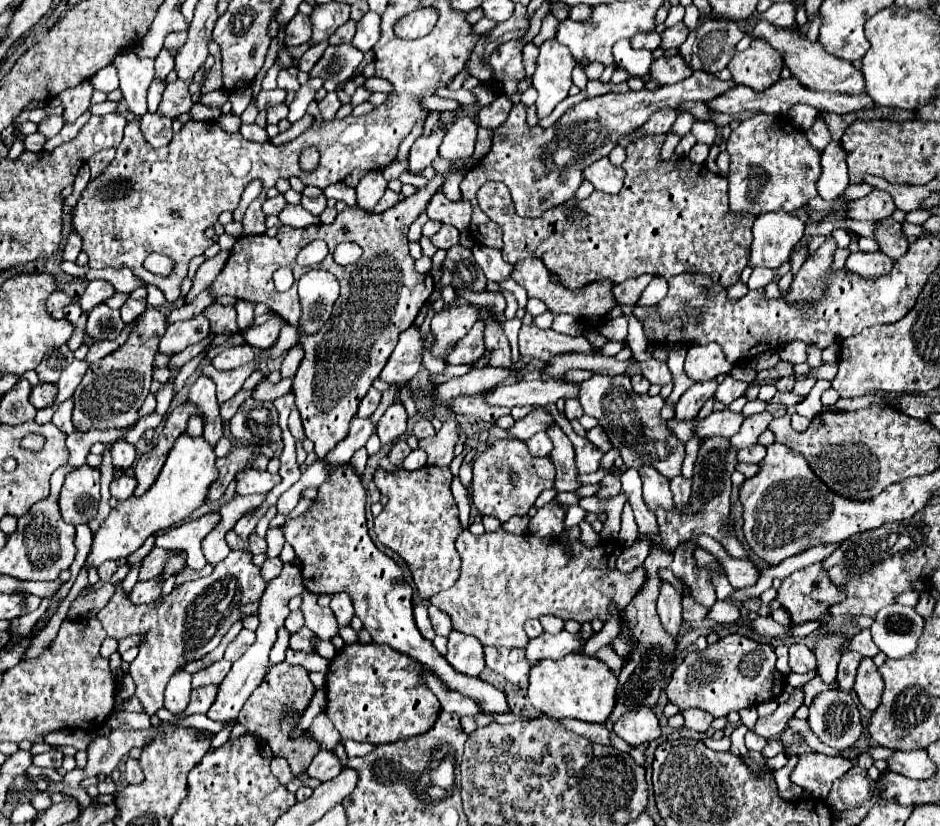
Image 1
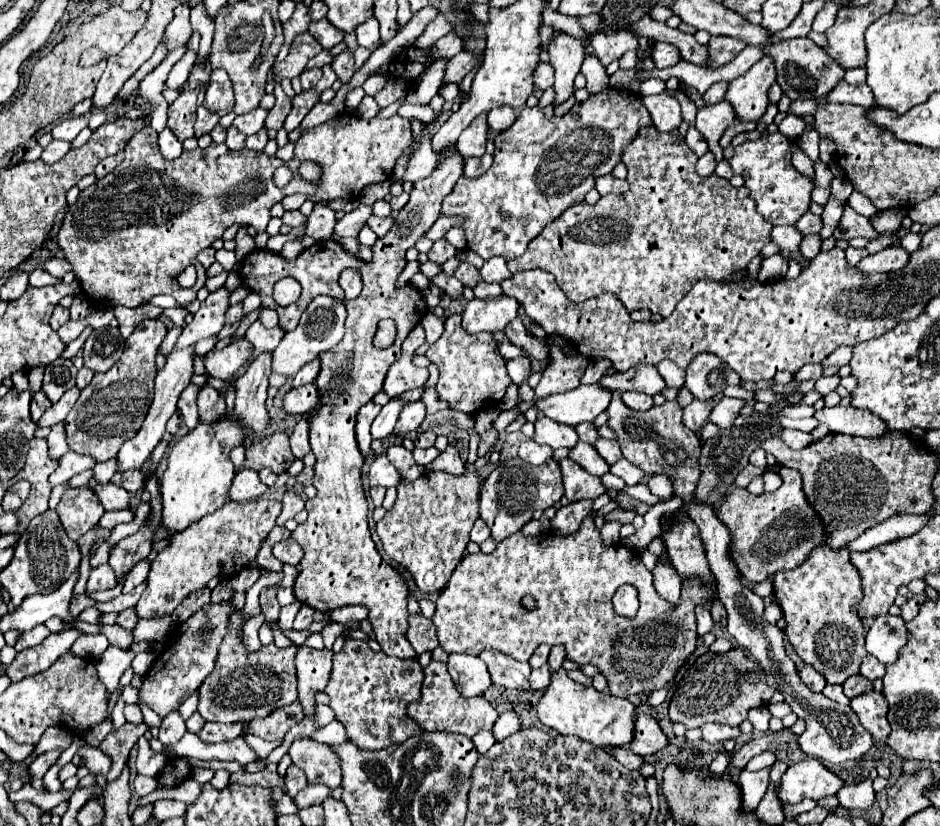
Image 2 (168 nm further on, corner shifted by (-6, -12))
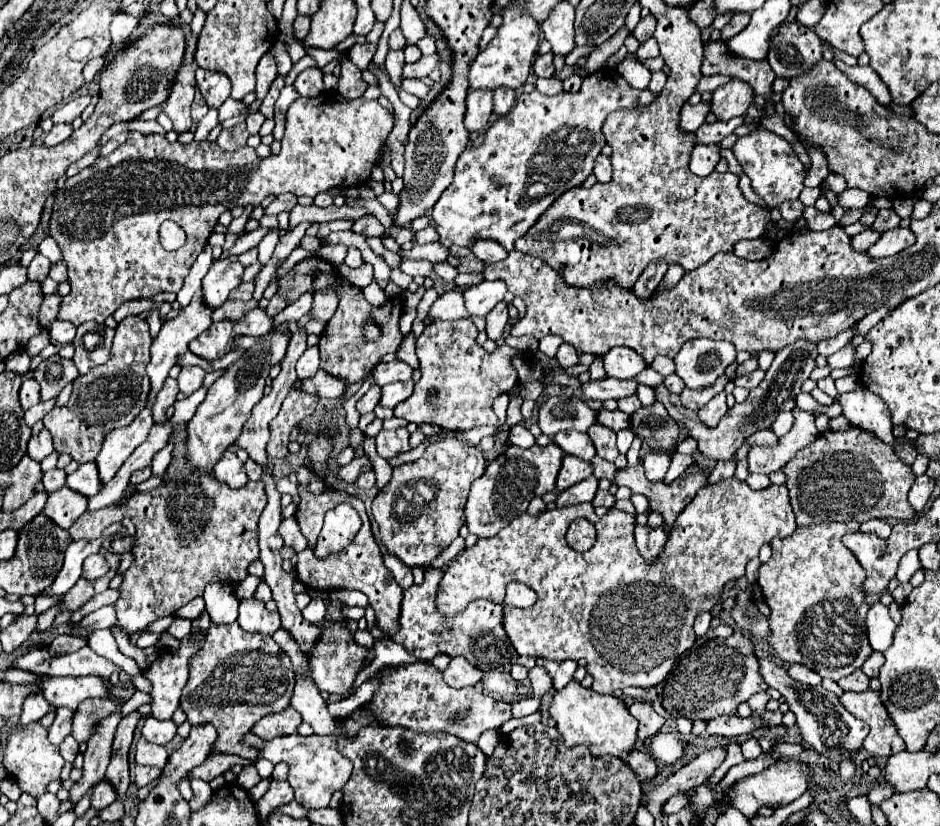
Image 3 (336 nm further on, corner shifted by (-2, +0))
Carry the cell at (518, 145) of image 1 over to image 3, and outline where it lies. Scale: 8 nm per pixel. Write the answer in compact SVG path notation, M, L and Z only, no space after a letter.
M601 68L601 70L597 70L597 72L589 74L589 76L585 76L585 78L583 78L583 86L581 86L579 92L559 92L559 94L555 94L555 96L543 96L543 94L539 94L537 90L533 90L531 94L521 94L521 96L517 98L517 102L515 102L515 108L511 108L509 114L501 116L499 120L495 120L495 122L487 128L485 138L483 138L483 144L481 144L479 148L467 148L467 150L459 156L459 160L457 160L457 164L455 164L453 182L451 182L451 186L441 194L441 198L437 200L437 204L433 206L433 212L431 212L431 216L433 216L435 224L437 224L437 232L439 232L439 236L441 236L441 238L439 238L439 244L443 244L445 248L449 248L449 246L453 246L453 244L471 248L471 246L475 244L475 240L487 238L487 240L499 242L499 244L501 244L503 248L507 248L507 250L513 250L515 240L521 238L521 236L525 236L527 230L539 220L539 216L541 216L565 190L571 190L571 188L575 188L575 186L581 186L583 180L593 172L593 162L595 162L595 158L601 154L601 148L607 144L607 140L603 138L603 132L601 132L605 118L607 118L611 112L615 112L615 110L647 106L647 104L651 104L651 102L653 102L651 92L631 88L631 86L627 84L627 80L625 80L615 68Z

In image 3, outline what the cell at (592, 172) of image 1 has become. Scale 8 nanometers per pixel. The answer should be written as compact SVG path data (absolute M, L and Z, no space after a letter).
M599 154L599 158L595 160L595 168L593 174L599 182L609 182L611 180L611 158Z

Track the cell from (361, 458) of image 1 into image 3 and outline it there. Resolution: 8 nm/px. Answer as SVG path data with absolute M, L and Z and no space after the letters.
M373 386L373 388L357 402L357 412L359 412L359 414L373 412L373 408L377 406L377 402L379 402L379 386Z

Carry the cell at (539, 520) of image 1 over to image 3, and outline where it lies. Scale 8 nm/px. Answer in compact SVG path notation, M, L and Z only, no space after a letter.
M591 476L591 480L583 480L579 484L575 484L573 488L567 488L559 494L557 498L557 506L559 508L567 508L567 506L575 506L575 504L583 504L583 502L591 502L595 492L597 492L597 484L599 480L595 476Z

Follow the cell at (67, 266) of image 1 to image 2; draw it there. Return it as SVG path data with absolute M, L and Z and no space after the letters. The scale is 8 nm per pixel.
M37 268L37 270L33 270L31 272L31 276L29 276L29 286L47 286L47 284L55 284L55 282L59 282L57 278L51 278L51 274L47 274L47 272L43 272L41 268Z

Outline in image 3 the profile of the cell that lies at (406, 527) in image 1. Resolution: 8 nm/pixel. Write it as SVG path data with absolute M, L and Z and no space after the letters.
M443 438L431 442L431 446L425 450L425 454L419 460L397 466L393 470L391 482L373 500L373 518L379 524L379 534L385 548L409 568L415 566L429 568L431 562L459 536L459 528L465 524L463 510L465 510L469 488L483 472L485 472L485 458L481 450L457 438Z

